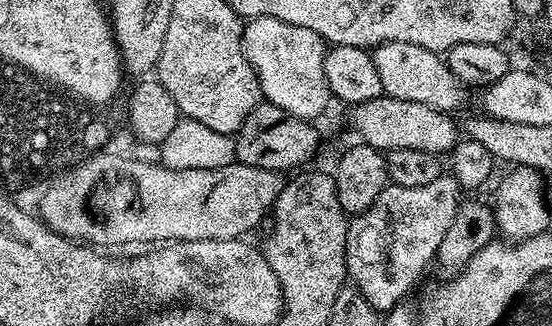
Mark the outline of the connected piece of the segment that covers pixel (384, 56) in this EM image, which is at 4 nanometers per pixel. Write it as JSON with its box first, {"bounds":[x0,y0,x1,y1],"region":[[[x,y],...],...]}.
{"bounds":[371,41,470,113],"region":[[[391,41],[372,48],[371,54],[375,67],[379,69],[379,81],[383,81],[383,92],[390,99],[419,101],[419,105],[431,105],[431,109],[439,109],[446,113],[457,113],[460,107],[468,105],[470,92],[465,84],[457,80],[455,73],[449,71],[448,62],[438,52],[423,49],[423,45],[407,45],[407,41]]]}

